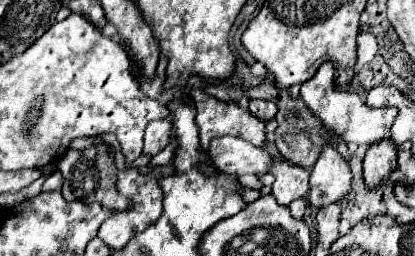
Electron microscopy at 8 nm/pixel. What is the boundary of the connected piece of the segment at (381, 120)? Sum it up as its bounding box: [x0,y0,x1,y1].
[301,61,397,145]

